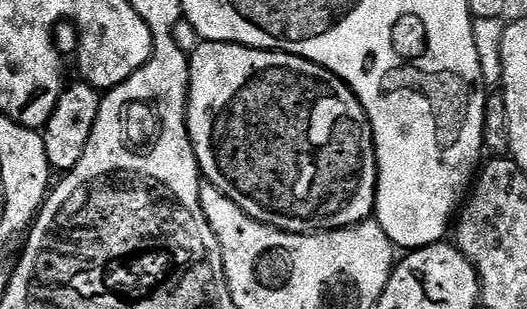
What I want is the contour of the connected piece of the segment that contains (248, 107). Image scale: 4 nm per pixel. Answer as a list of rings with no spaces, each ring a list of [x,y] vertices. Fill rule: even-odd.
[[[202,40],[189,59],[189,104],[187,106],[189,138],[197,156],[202,178],[231,199],[251,219],[288,233],[326,233],[329,229],[346,229],[360,221],[368,221],[377,207],[377,152],[373,146],[373,132],[359,99],[341,78],[322,65],[311,63],[290,53],[272,49],[252,49],[226,41]]]

